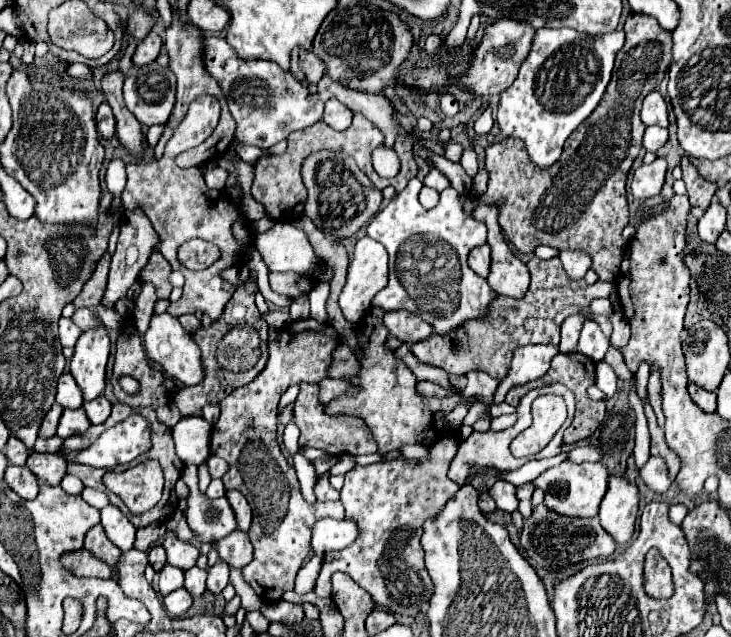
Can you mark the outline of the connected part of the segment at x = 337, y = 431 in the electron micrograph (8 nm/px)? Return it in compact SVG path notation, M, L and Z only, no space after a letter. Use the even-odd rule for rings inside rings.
M309 382L299 384L299 396L295 400L293 420L301 430L301 438L299 438L301 448L325 448L329 454L343 454L343 452L373 454L377 452L371 430L367 428L363 418L349 416L349 414L331 416L325 412L325 404L319 400L319 384L309 384Z

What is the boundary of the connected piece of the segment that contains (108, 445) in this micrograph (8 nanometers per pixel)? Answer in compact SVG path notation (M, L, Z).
M133 414L125 422L119 422L117 426L105 430L95 440L95 444L75 454L69 452L67 458L95 468L111 468L117 464L131 462L149 448L151 448L149 422L143 416Z

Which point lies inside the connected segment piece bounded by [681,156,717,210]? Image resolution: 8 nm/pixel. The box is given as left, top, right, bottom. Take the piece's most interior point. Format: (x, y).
(700, 192)

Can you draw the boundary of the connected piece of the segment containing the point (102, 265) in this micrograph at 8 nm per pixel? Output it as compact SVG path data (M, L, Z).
M105 252L101 256L101 260L97 262L97 268L91 276L91 280L83 286L83 292L73 300L73 304L77 308L95 308L101 302L101 296L105 296L105 288L107 288L107 280L109 266L111 262L111 254Z

